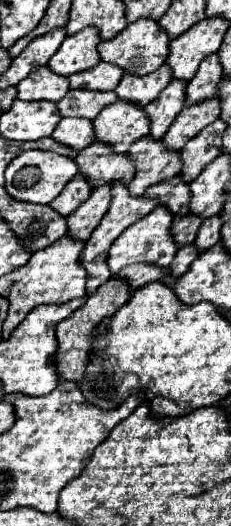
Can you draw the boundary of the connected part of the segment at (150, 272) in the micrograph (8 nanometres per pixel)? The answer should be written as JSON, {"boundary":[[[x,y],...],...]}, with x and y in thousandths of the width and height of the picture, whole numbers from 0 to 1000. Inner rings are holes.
{"boundary":[[[584,500],[584,504],[524,511],[506,523],[489,523],[489,530],[541,530],[567,549],[602,549],[654,534],[697,534],[714,523],[723,523],[723,515],[680,511],[671,504]]]}

